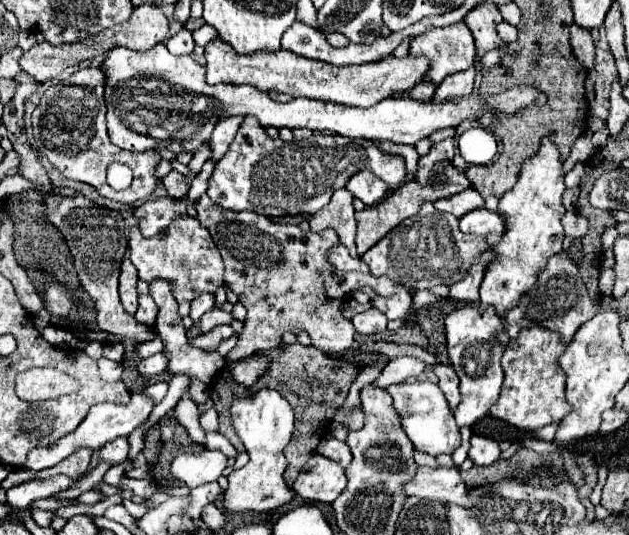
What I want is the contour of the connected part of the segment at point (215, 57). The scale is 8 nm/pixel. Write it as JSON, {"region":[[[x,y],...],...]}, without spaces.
{"region":[[[215,39],[205,47],[205,59],[207,59],[207,83],[233,83],[233,85],[253,85],[259,91],[279,91],[289,93],[293,97],[307,97],[307,99],[319,99],[319,101],[331,101],[339,105],[351,105],[351,107],[371,107],[381,99],[393,97],[395,93],[411,91],[417,83],[423,81],[423,77],[429,71],[427,57],[413,57],[407,55],[403,59],[397,59],[395,55],[387,55],[387,59],[379,59],[379,63],[365,63],[365,65],[331,65],[317,59],[303,59],[301,55],[295,55],[291,51],[279,49],[275,53],[271,51],[257,51],[251,55],[241,55],[235,49],[231,49],[229,43],[223,43],[223,39]]]}

